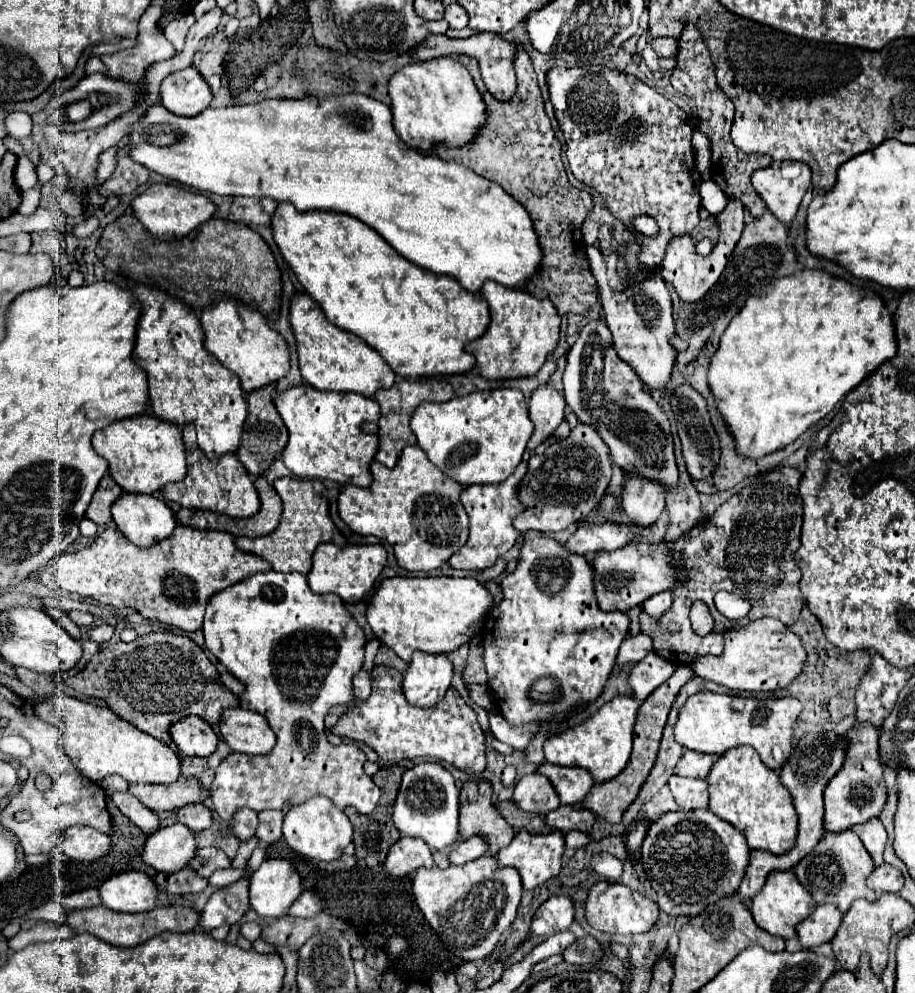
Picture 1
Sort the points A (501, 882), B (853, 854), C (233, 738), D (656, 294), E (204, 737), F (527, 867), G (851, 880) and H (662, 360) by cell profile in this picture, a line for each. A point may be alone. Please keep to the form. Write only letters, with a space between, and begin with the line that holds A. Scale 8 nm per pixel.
A
B G
C
D H
E
F

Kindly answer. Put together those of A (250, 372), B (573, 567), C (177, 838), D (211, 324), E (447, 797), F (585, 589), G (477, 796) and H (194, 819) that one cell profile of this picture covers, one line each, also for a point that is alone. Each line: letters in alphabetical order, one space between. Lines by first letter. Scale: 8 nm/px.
A D
B F
C
E
G
H

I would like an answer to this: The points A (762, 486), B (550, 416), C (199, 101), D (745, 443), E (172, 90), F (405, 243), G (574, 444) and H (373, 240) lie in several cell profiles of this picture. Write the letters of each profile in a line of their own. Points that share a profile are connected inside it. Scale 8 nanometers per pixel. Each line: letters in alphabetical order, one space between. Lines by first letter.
A
B
C E
D
F
G
H

